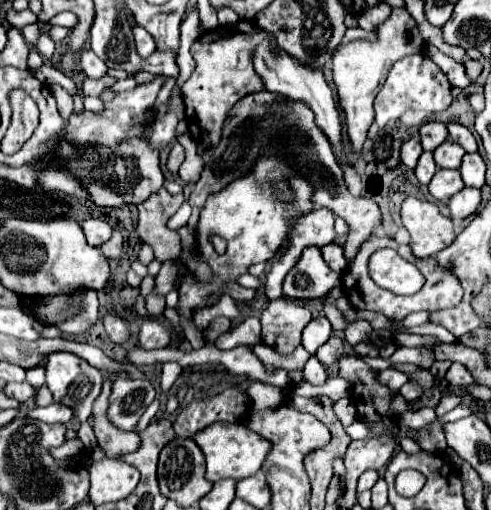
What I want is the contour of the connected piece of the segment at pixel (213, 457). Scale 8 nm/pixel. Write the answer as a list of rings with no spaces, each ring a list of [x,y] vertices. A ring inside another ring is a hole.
[[[215,423],[209,425],[193,435],[193,441],[199,445],[199,449],[205,455],[207,461],[207,475],[205,479],[215,483],[219,479],[245,479],[255,475],[261,469],[261,463],[271,447],[267,439],[257,435],[255,431],[247,429],[243,423]]]

